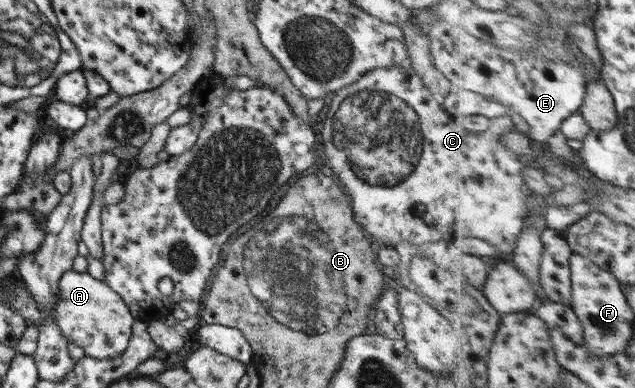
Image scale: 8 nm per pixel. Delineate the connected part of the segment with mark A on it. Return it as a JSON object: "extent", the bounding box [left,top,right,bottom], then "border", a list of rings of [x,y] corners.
{"extent":[50,269,135,360],"border":[[[72,269],[64,271],[58,279],[56,302],[50,311],[50,317],[68,343],[76,343],[83,349],[85,356],[101,360],[115,357],[126,348],[130,338],[130,327],[135,320],[123,300],[110,287],[107,287],[105,282],[94,279],[86,271],[79,273]]]}

